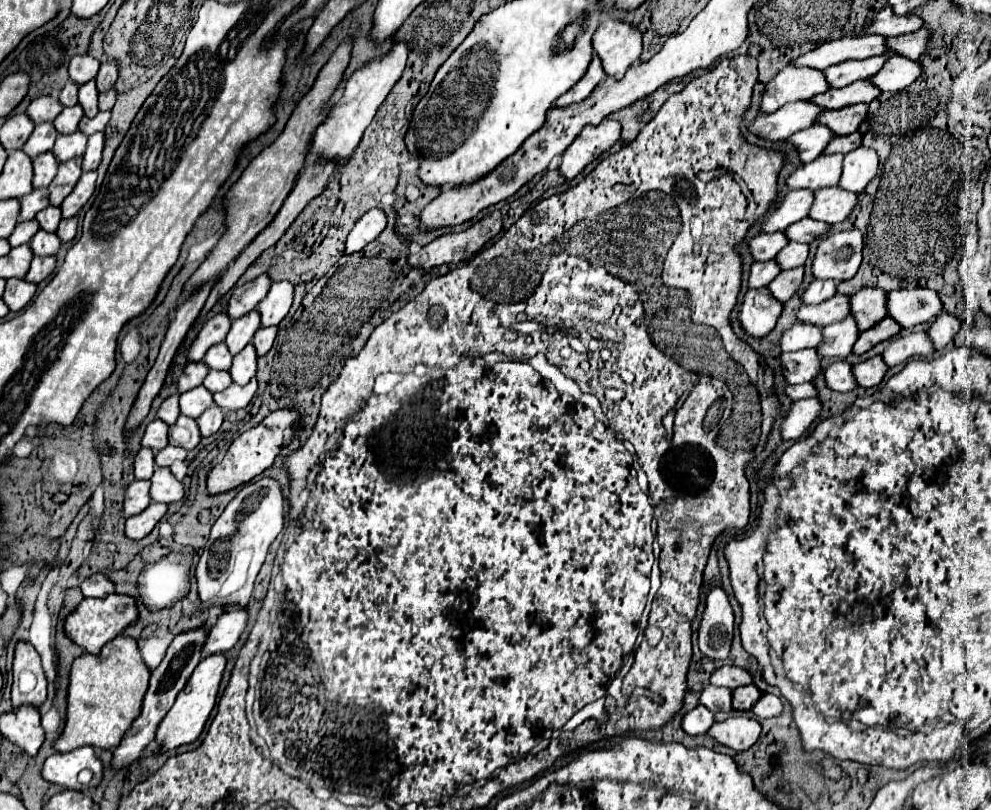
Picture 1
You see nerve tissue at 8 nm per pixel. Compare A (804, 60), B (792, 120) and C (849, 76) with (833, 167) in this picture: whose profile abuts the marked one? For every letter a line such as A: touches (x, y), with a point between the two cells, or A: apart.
A: apart
B: apart
C: apart

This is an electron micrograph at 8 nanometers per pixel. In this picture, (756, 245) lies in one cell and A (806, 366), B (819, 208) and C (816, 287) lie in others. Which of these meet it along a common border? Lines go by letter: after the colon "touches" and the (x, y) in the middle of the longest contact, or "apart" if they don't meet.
A: apart
B: apart
C: apart

